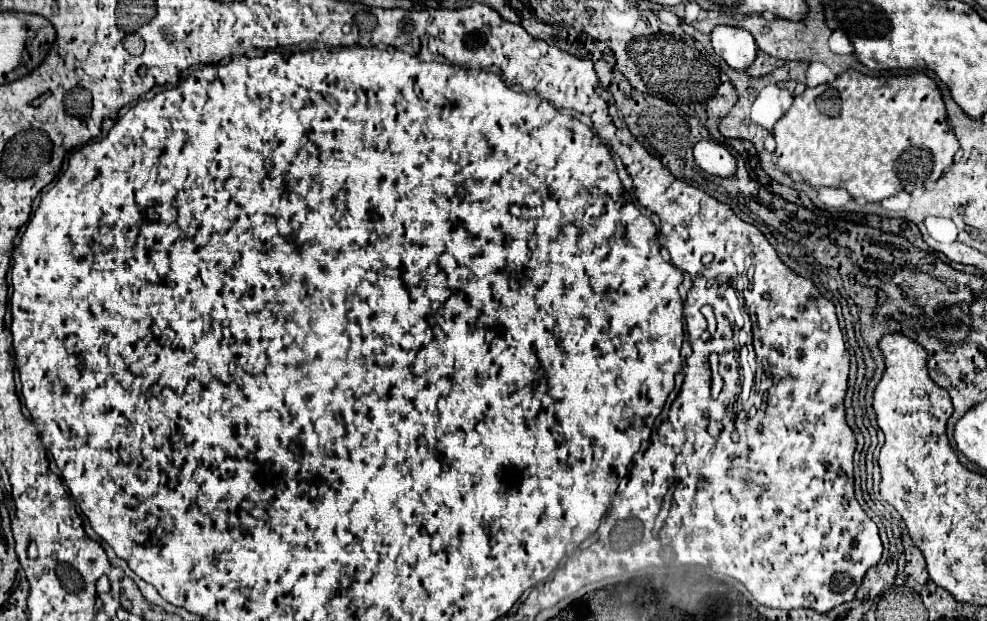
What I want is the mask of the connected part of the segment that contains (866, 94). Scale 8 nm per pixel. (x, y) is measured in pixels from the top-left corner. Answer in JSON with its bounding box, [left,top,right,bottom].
[772,70,960,202]

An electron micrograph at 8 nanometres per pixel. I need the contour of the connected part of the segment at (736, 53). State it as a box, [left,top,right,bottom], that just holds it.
[712,26,756,70]

